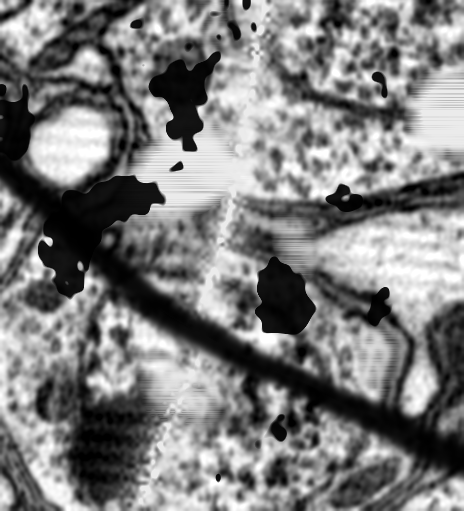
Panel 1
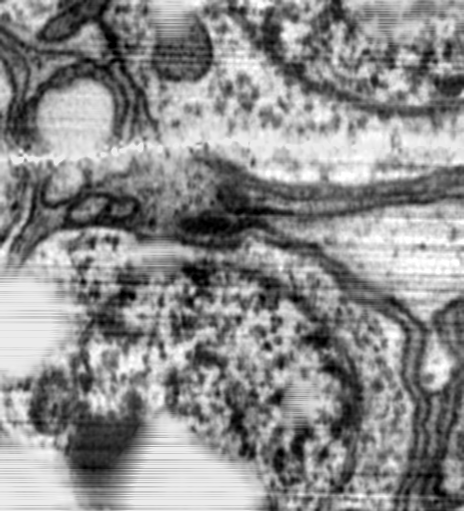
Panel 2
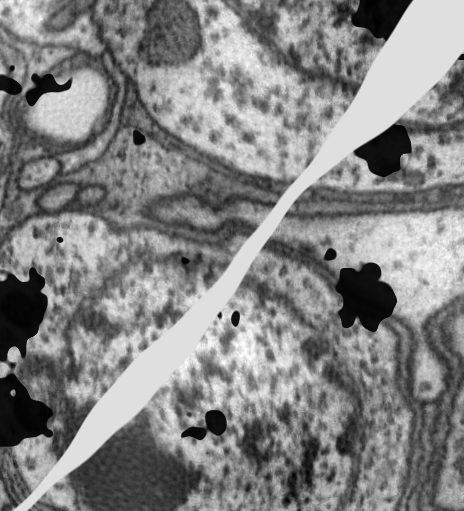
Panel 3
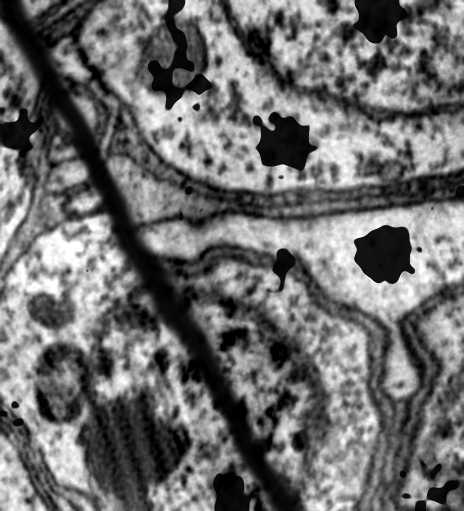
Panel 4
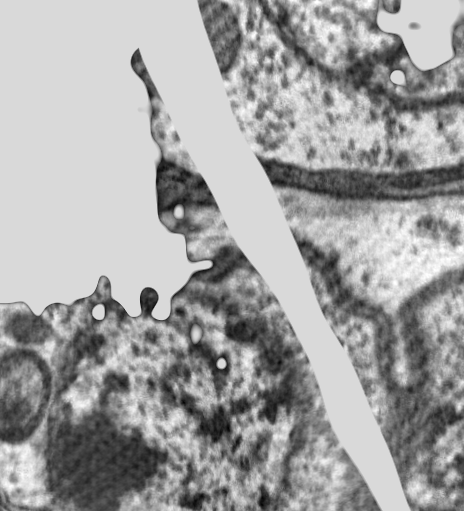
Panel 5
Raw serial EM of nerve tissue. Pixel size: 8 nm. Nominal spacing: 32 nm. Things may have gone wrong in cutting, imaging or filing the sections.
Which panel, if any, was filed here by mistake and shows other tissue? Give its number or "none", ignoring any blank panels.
none

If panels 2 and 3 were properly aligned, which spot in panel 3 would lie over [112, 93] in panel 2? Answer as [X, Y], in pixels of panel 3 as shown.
[106, 80]

